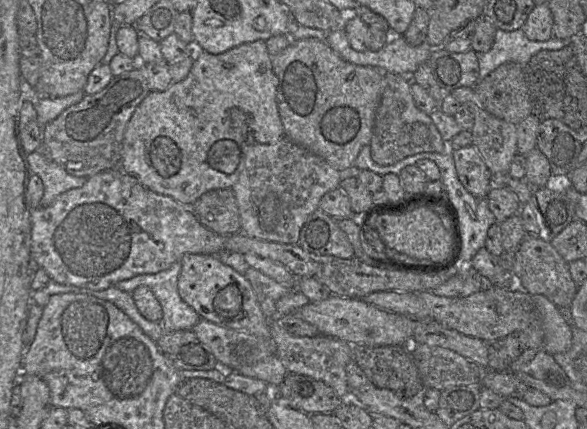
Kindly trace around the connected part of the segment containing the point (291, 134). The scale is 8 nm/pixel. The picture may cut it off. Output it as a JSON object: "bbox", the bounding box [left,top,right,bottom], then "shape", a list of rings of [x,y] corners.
{"bbox":[271,38,389,172],"shape":[[[305,38],[305,39],[301,39],[301,40],[291,41],[290,45],[287,48],[285,48],[282,51],[280,51],[278,54],[272,56],[272,58],[271,58],[271,64],[272,64],[273,72],[275,73],[275,75],[278,78],[277,107],[278,107],[278,112],[279,112],[279,115],[280,115],[280,119],[281,119],[283,127],[284,127],[284,136],[286,136],[288,139],[290,139],[292,142],[296,143],[297,145],[305,148],[309,152],[311,152],[311,153],[319,156],[320,158],[322,158],[323,160],[325,160],[327,163],[329,163],[332,167],[334,167],[338,171],[340,171],[340,172],[350,172],[351,169],[353,168],[354,162],[355,162],[355,160],[356,160],[359,152],[361,151],[361,149],[364,146],[369,145],[369,143],[371,141],[371,137],[372,137],[372,133],[373,133],[373,128],[374,128],[374,123],[375,123],[376,110],[377,110],[377,107],[378,107],[379,102],[381,100],[381,96],[382,96],[382,93],[383,93],[383,90],[384,90],[384,87],[385,87],[385,74],[389,73],[389,72],[380,71],[379,69],[374,68],[374,67],[361,66],[361,65],[350,63],[350,62],[344,60],[341,56],[339,56],[326,43],[326,41],[321,41],[321,40],[318,40],[318,39],[315,39],[315,38]]]}

